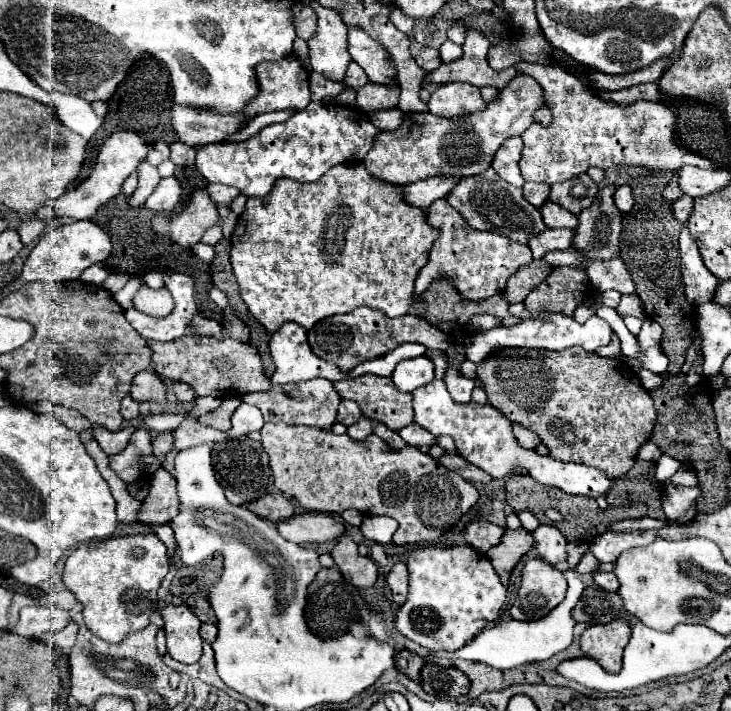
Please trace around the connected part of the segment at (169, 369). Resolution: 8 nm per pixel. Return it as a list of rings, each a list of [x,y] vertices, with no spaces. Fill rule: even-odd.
[[[186,334],[172,342],[148,340],[148,346],[152,348],[154,372],[160,378],[170,378],[190,384],[196,396],[212,396],[222,400],[222,398],[238,398],[248,392],[260,392],[270,388],[270,378],[264,374],[260,354],[249,342]]]

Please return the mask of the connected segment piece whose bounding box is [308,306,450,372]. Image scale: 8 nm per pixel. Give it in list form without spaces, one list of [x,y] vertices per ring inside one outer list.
[[[366,306],[356,308],[348,314],[338,314],[320,320],[314,328],[308,330],[308,342],[318,358],[336,364],[338,368],[342,368],[342,372],[352,370],[360,362],[378,358],[384,352],[390,352],[404,342],[418,342],[424,344],[426,348],[438,348],[438,350],[448,350],[450,346],[448,336],[442,330],[434,328],[432,324],[424,324],[424,320],[418,320],[418,316],[406,314],[400,318],[390,318],[384,312]]]

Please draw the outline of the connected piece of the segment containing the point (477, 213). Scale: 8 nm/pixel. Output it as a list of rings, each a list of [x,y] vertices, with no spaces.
[[[488,168],[484,174],[478,176],[470,176],[466,180],[460,180],[452,192],[446,196],[446,200],[450,202],[452,208],[456,208],[462,218],[476,230],[486,230],[486,232],[496,232],[502,234],[514,242],[524,242],[546,230],[546,224],[542,222],[542,214],[538,208],[534,208],[530,202],[524,200],[522,190],[514,188],[512,184],[506,184],[506,180],[502,180],[492,168]]]

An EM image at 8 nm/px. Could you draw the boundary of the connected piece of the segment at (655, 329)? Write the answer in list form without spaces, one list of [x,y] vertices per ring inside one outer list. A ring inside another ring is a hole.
[[[644,320],[642,324],[642,332],[638,334],[638,346],[642,350],[650,348],[650,346],[656,346],[660,344],[660,338],[662,338],[662,328],[658,324],[654,324],[652,320]]]

